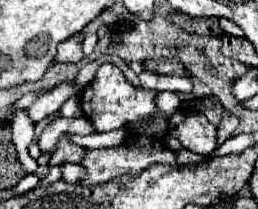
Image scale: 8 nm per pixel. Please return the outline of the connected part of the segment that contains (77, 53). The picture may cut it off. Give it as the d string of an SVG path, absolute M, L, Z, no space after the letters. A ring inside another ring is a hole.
M75 33L75 37L61 41L57 45L57 57L59 63L79 63L83 59L83 33Z

